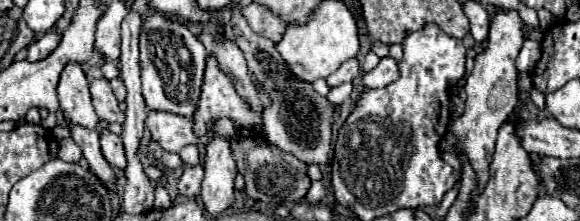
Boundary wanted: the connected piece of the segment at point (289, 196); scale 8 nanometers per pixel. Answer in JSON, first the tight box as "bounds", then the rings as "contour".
{"bounds":[230,135,310,205],"contour":[[[240,135],[230,137],[230,147],[232,147],[232,157],[238,165],[238,171],[246,179],[246,195],[250,199],[280,205],[280,203],[298,203],[308,193],[310,189],[310,179],[306,173],[308,165],[292,157],[290,153],[284,153],[282,149],[272,147],[268,143],[256,145],[256,139],[246,139]]]}

